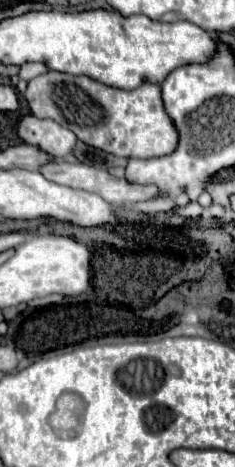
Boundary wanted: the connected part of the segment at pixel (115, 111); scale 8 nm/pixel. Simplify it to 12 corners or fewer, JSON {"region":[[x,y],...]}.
{"region":[[50,69],[32,115],[116,157],[164,157],[180,139],[160,85],[124,91]]}

